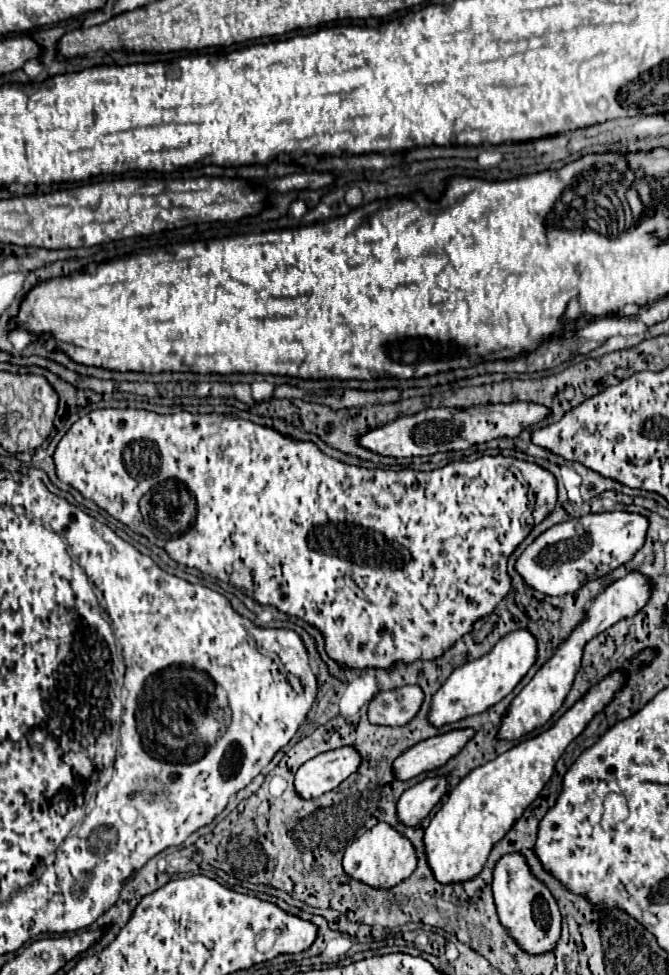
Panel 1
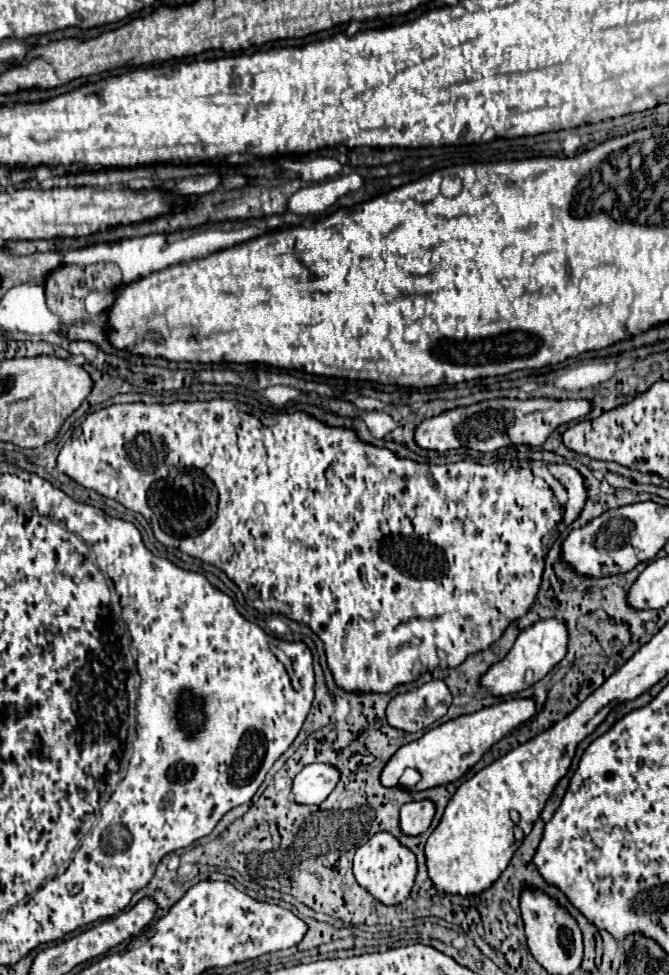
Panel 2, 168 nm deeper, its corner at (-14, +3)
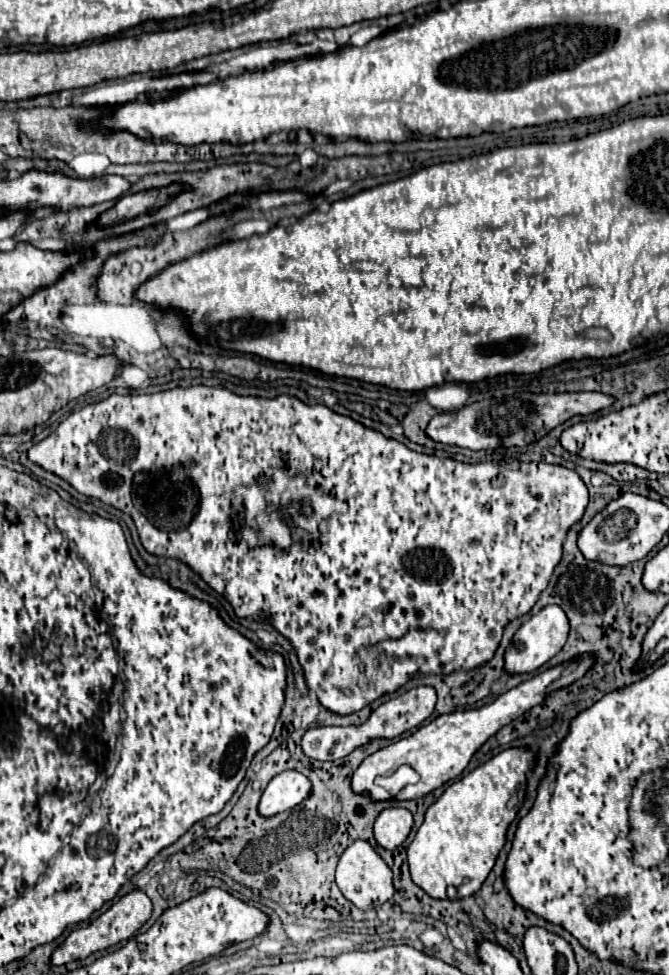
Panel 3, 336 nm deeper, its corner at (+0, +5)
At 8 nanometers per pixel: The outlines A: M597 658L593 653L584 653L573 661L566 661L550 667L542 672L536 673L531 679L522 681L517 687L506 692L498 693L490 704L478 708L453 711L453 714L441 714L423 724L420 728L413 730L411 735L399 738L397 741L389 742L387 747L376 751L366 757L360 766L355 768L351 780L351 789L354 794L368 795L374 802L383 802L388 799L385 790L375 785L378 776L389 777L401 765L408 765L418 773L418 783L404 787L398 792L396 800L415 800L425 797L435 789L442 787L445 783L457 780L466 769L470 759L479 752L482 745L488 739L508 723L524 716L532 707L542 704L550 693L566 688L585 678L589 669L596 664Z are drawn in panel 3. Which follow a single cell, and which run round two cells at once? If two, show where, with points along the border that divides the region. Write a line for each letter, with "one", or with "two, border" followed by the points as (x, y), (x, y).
A: one

